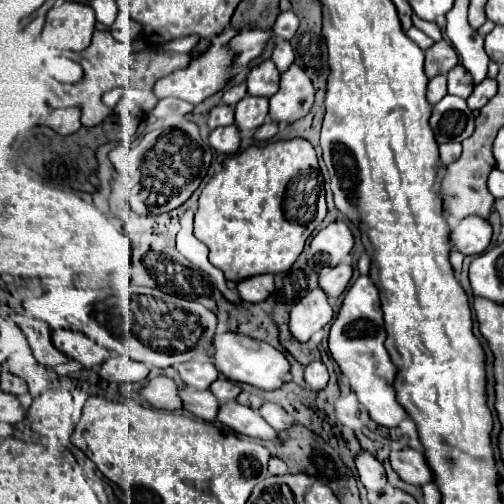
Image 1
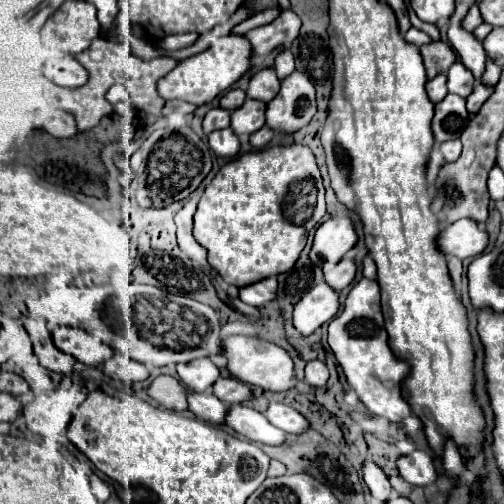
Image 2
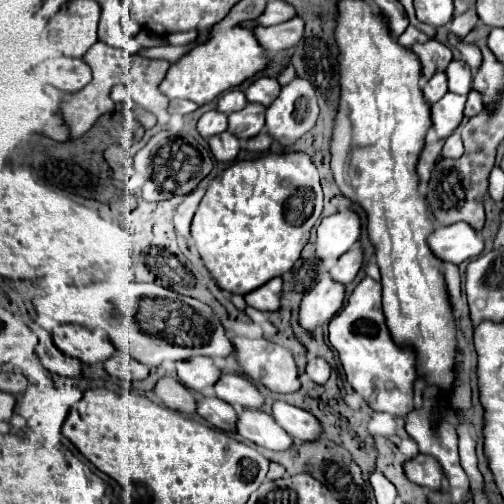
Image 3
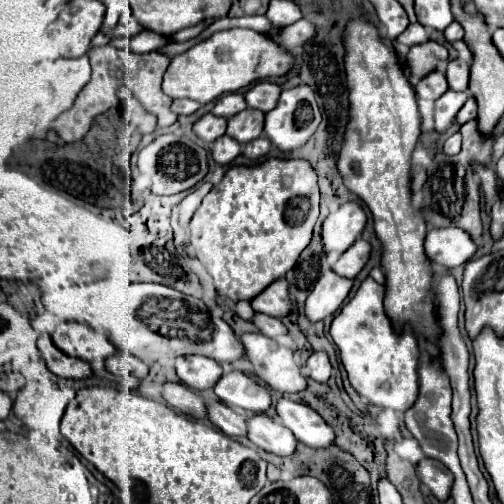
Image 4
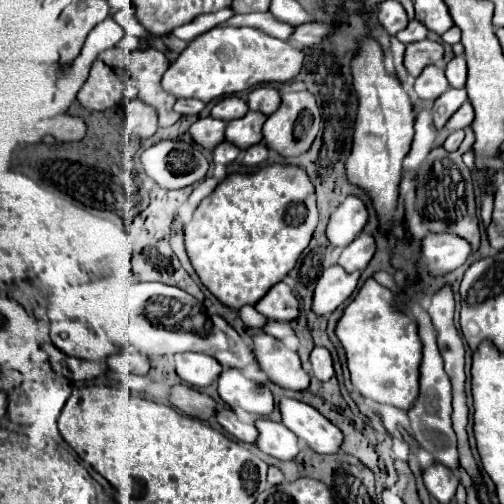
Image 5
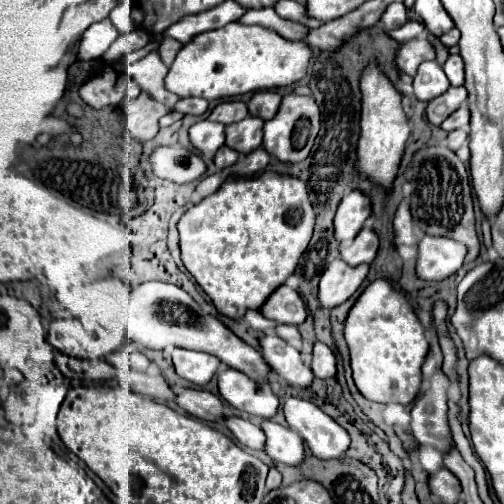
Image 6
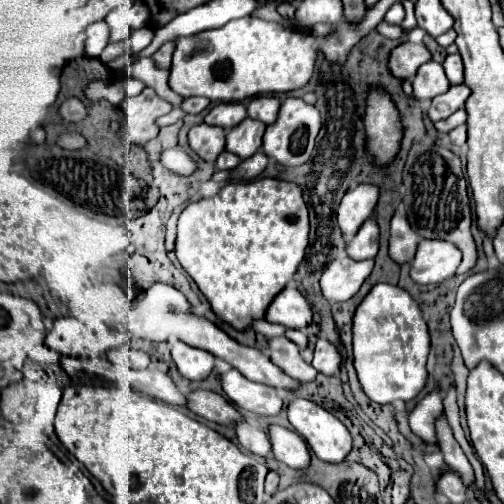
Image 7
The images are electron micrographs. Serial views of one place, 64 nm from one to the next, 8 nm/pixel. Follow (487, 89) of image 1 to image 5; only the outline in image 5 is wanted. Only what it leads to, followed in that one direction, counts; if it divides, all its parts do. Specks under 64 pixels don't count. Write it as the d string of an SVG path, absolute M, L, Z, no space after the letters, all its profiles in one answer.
M466 102L464 106L460 106L460 108L452 114L452 118L446 122L446 128L450 128L450 130L468 128L468 126L472 124L472 120L474 120L474 110L472 110L470 102Z

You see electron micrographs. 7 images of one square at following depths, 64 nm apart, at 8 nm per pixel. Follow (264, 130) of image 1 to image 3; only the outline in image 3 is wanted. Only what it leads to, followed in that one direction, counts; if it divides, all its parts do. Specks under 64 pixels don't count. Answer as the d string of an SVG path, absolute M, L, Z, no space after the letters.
M260 132L260 136L254 136L252 140L248 140L248 150L262 154L262 152L268 152L270 144L272 144L272 138L268 134Z

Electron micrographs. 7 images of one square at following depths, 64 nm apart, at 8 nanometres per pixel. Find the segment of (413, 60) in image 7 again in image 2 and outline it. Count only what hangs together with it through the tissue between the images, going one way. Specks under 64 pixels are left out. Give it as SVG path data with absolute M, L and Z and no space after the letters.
M440 40L438 42L430 42L426 46L420 46L418 50L420 50L422 58L424 58L428 80L432 80L436 74L448 72L448 68L456 62L454 50L446 42L440 42Z

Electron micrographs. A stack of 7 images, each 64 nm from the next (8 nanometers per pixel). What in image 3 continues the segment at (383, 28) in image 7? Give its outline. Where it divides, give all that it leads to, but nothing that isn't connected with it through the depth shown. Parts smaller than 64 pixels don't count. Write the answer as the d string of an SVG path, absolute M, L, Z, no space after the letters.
M410 26L410 28L398 38L398 44L404 46L404 48L410 48L410 46L414 46L416 42L426 42L426 40L428 40L428 36L426 36L424 32L420 32L418 28Z

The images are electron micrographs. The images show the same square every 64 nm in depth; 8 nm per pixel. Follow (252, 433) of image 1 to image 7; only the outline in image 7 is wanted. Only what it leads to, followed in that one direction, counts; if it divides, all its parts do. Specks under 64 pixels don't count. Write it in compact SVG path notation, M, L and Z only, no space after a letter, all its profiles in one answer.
M270 426L272 454L276 460L284 462L294 470L304 470L310 466L310 450L306 442L292 430L282 426Z

